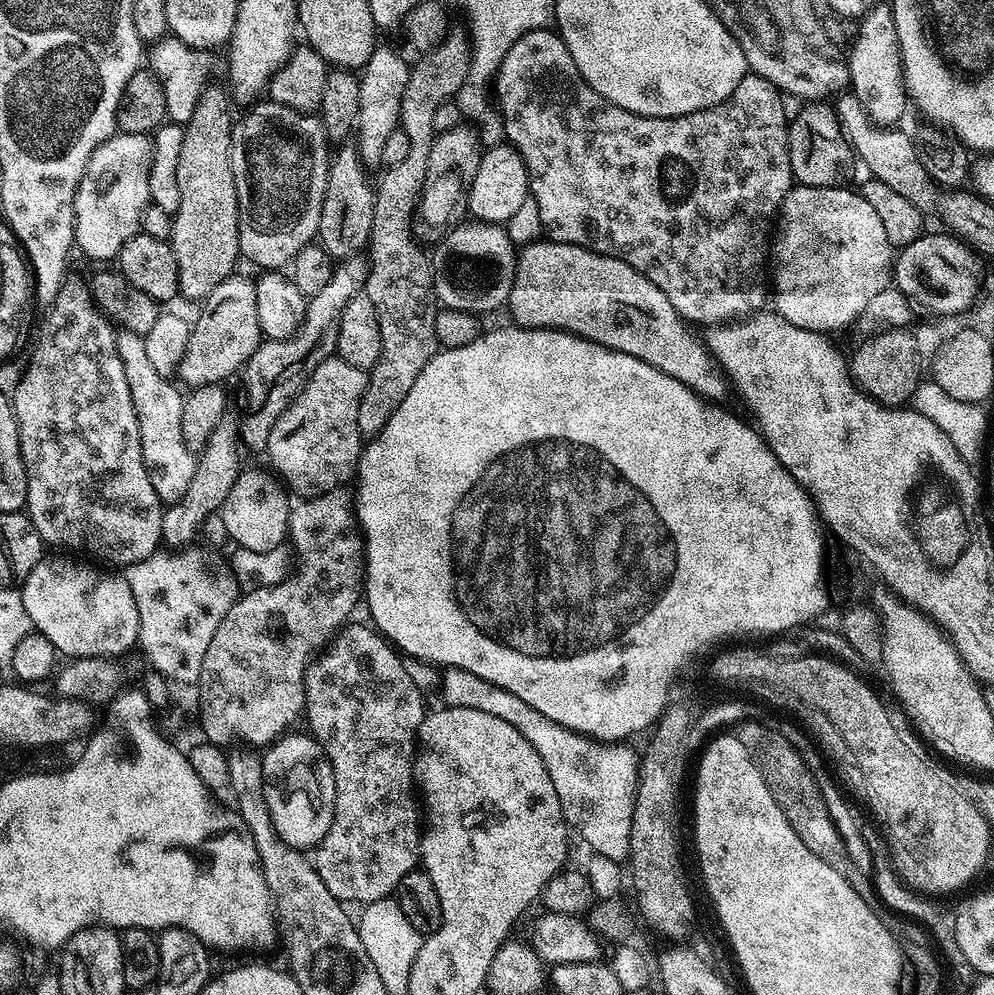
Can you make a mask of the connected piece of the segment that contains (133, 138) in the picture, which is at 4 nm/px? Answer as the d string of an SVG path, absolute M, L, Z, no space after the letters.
M120 132L94 150L74 198L75 247L92 260L119 257L122 246L141 231L140 219L150 201L152 141L145 134Z

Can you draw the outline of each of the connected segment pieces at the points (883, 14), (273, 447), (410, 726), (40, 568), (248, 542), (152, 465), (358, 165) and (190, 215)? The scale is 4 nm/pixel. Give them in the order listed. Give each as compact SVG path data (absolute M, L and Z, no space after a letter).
M873 3L867 16L859 21L858 38L852 46L852 53L847 53L848 79L850 92L864 104L866 114L873 124L891 129L910 108L910 97L904 87L904 67L900 56L898 26L894 26L891 3Z
M335 355L310 374L292 404L274 422L266 455L272 459L275 475L297 497L321 496L347 485L360 467L362 437L358 430L358 406L368 385L368 373L342 362Z
M355 622L345 624L304 671L304 706L309 728L307 731L324 748L324 753L328 756L334 774L334 818L330 822L330 830L326 830L326 834L314 849L314 867L318 878L322 878L322 882L326 882L326 890L330 890L330 894L334 894L341 902L353 900L358 904L357 906L365 906L375 900L391 897L395 893L400 879L421 863L422 812L418 807L417 797L414 795L414 753L418 748L420 723L426 715L425 693L410 678L407 663L402 659L401 653L389 644L375 627L365 624L355 624Z
M48 554L24 579L19 594L33 629L50 638L57 653L64 655L65 652L68 658L120 658L123 652L137 647L140 639L138 606L134 594L130 594L127 578L123 574L116 573L115 576L112 572L115 571L68 554Z
M243 469L220 511L229 539L241 548L258 553L265 553L283 545L288 534L291 512L291 503L287 495L289 496L289 493L283 483L273 473Z
M123 330L116 332L118 358L122 358L122 370L126 370L126 382L130 385L130 398L138 418L138 430L142 442L142 458L148 468L150 482L165 505L171 506L186 494L190 478L196 473L197 457L186 450L182 442L182 406L184 396L166 377L154 371L146 354L146 342L142 336Z
M344 146L337 152L329 165L327 194L324 195L317 235L319 243L333 259L341 260L359 253L363 249L361 247L367 245L372 233L375 193L366 178L366 168L359 151L355 147Z
M209 86L204 89L202 98L198 98L198 106L194 106L194 114L190 122L184 125L182 150L178 153L178 191L182 194L182 202L178 202L178 210L172 217L172 239L174 258L178 262L178 282L180 296L183 299L203 301L205 296L214 290L227 276L237 271L236 260L240 255L240 219L238 218L238 198L234 186L234 170L232 169L232 116L233 101L220 88Z

